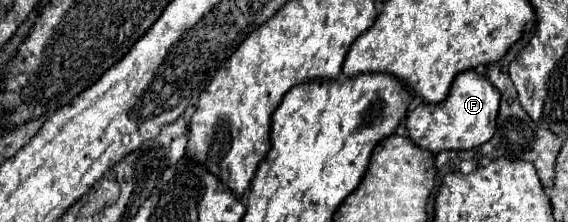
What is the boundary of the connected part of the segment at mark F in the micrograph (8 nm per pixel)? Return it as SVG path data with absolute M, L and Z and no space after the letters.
M475 70L461 72L449 90L449 96L443 102L439 104L421 102L411 108L411 112L407 114L409 138L417 146L433 154L439 154L443 150L471 150L475 146L481 146L497 130L499 102L501 94L491 84L491 80L487 80L487 76L479 76Z

